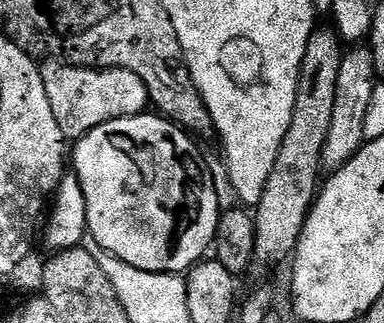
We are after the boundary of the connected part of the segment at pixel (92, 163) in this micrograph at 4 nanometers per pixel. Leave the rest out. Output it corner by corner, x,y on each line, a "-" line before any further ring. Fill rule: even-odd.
150,111
137,113
135,117
112,119
100,127
96,127
88,135
77,138
75,145
78,146
75,149
73,146
72,149
72,165
74,161
74,173
78,178
70,175
70,173
65,174
58,185
58,190
52,199
44,227
44,237
46,233
47,247
54,253
77,248
88,231
89,236
94,237
96,243
100,243
100,247
104,247
104,251
116,255
116,259
120,259
124,263
132,263
132,267
136,267
140,271
172,273
175,275
185,274
190,266
197,265
199,261
207,256
208,250
214,243
214,236
218,230
218,219
220,216
220,208
218,209
220,194
218,194
214,186
211,170
209,168
206,170
202,166
202,153
194,144
196,144
195,138
187,130
175,125
173,121
167,119
165,116
155,115

